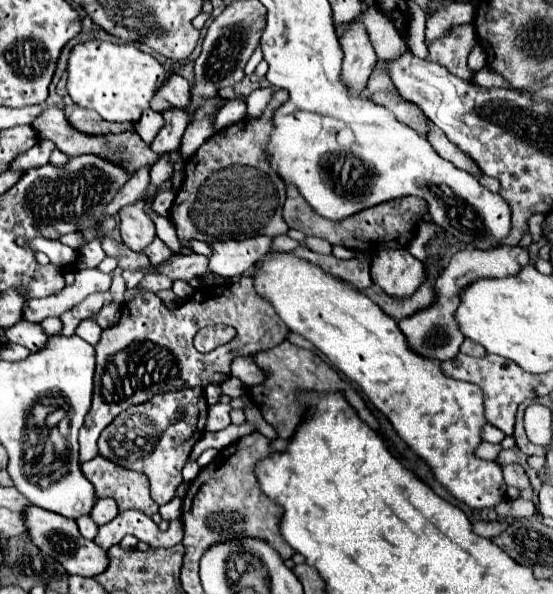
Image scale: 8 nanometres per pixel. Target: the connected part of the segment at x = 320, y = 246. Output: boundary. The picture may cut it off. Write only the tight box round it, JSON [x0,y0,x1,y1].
[305,238,331,254]

